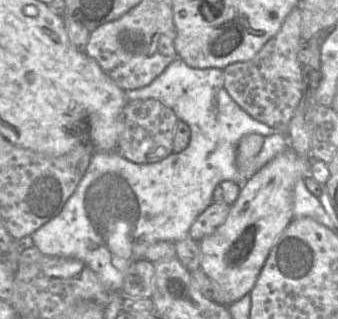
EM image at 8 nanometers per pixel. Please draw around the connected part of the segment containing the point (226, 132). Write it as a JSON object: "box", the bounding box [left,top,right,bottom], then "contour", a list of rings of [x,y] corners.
{"box":[31,58,288,293],"contour":[[[176,58],[173,60],[166,69],[158,75],[149,85],[135,90],[125,90],[126,98],[128,101],[132,100],[143,100],[143,99],[156,99],[166,106],[170,107],[176,114],[179,120],[184,121],[191,130],[190,142],[186,149],[180,153],[171,153],[165,159],[149,164],[137,164],[129,161],[123,157],[119,152],[94,152],[90,159],[90,163],[86,172],[79,182],[74,193],[69,197],[63,206],[62,210],[47,223],[42,225],[36,231],[31,234],[34,246],[36,246],[43,254],[56,257],[73,258],[84,262],[89,266],[95,274],[98,276],[101,283],[106,287],[108,292],[118,292],[121,293],[124,279],[136,259],[144,259],[143,255],[146,249],[152,244],[158,241],[175,242],[184,239],[189,236],[189,230],[196,218],[213,202],[213,192],[215,187],[222,181],[234,181],[242,184],[242,179],[239,175],[236,166],[236,148],[239,140],[250,133],[259,133],[264,136],[263,146],[256,157],[256,171],[259,171],[264,167],[272,158],[274,158],[278,153],[284,151],[288,148],[288,141],[285,133],[278,133],[278,131],[256,119],[251,117],[247,112],[245,112],[228,94],[224,87],[224,75],[223,70],[219,68],[206,68],[197,69],[188,66],[182,59]]]}

